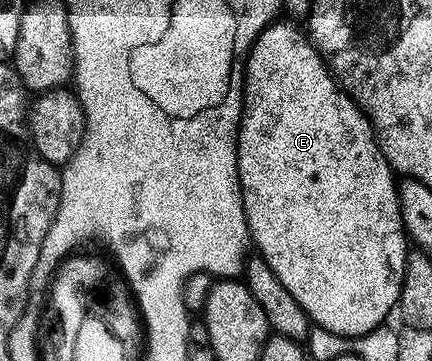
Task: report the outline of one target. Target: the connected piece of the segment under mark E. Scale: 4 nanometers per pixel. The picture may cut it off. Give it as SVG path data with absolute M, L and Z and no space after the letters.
M272 22L263 29L262 34L255 40L255 45L251 48L251 54L247 57L245 65L245 87L243 88L243 118L239 121L239 145L237 146L237 162L239 163L239 188L243 191L243 209L245 210L245 218L247 219L247 230L250 239L257 247L258 255L263 257L264 262L271 267L273 274L277 274L277 278L285 286L285 290L289 290L289 294L293 294L293 298L297 298L297 302L307 311L307 319L312 325L329 330L333 334L341 334L342 336L363 336L366 332L372 332L374 328L380 327L384 323L383 320L387 315L396 311L399 303L399 295L401 294L401 286L403 285L403 275L405 274L405 262L409 251L409 237L403 226L404 209L399 208L399 192L395 189L396 173L393 171L383 151L379 148L379 141L375 134L375 129L371 127L371 123L364 116L363 111L352 102L351 97L347 95L339 86L338 80L331 74L330 68L323 60L323 56L316 50L314 44L311 43L308 33L298 28L298 23L287 22L291 24L279 24L280 22Z

